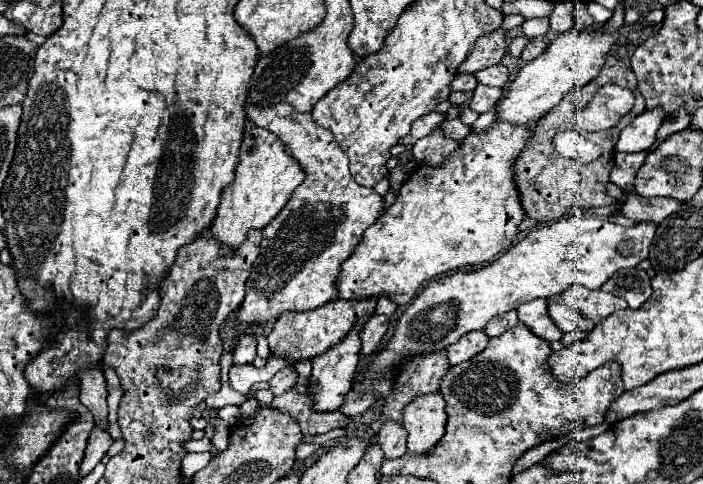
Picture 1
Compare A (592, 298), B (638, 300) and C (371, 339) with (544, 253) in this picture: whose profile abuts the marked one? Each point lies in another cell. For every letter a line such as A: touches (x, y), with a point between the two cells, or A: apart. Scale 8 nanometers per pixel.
A: touches (575, 284)
B: touches (616, 272)
C: touches (371, 355)

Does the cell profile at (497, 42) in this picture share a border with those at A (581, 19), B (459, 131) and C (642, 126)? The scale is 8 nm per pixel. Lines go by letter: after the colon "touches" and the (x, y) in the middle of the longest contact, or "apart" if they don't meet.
A: apart
B: apart
C: apart

